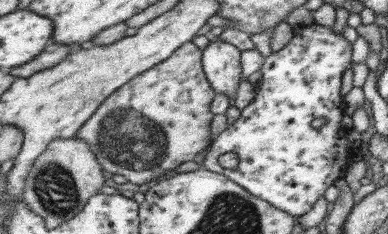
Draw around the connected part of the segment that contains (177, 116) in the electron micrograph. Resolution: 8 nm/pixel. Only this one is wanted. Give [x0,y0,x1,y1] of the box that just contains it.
[74,42,216,186]

